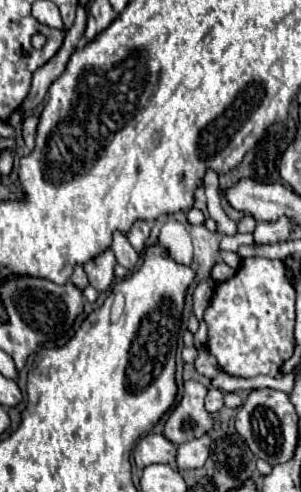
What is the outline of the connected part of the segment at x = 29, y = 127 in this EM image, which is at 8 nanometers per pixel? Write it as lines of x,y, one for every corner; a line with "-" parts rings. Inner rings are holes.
27,115
27,117
23,119
23,139
25,139
25,145
29,147
29,151
33,151
33,147
35,147
37,123
39,123
39,119
37,119
35,115

